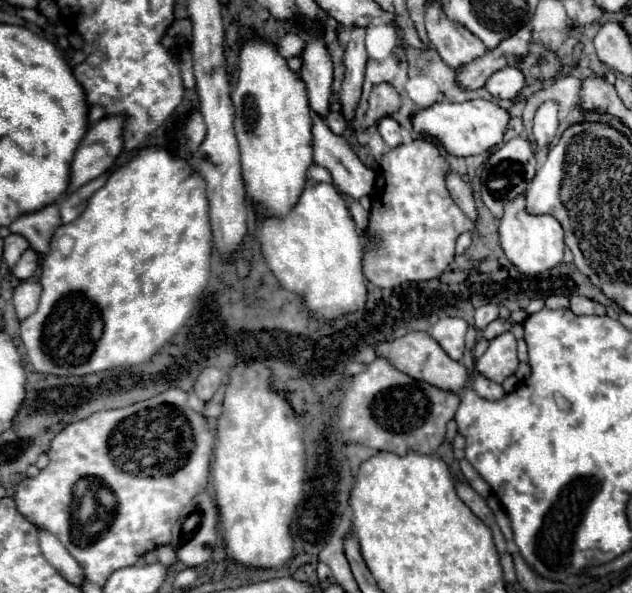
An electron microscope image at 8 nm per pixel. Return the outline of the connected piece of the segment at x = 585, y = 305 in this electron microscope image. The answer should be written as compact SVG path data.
M570 296L570 310L574 314L604 314L604 306L586 298L586 296Z

